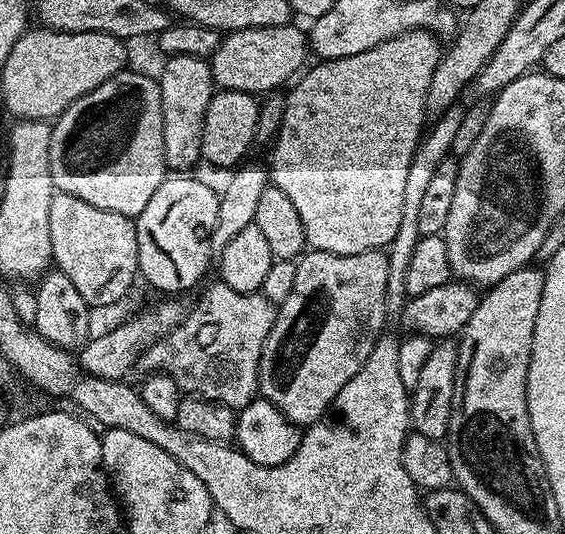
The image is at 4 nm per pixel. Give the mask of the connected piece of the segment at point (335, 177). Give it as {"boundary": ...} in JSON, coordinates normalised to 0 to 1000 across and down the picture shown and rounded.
{"boundary":[[[715,60],[708,71],[678,79],[641,105],[561,116],[554,135],[538,137],[540,150],[524,152],[526,165],[510,167],[494,266],[480,277],[480,337],[529,393],[549,466],[609,479],[687,466],[706,433],[724,298],[756,232],[756,161],[763,161],[763,139],[782,103],[782,77],[766,62]]]}

